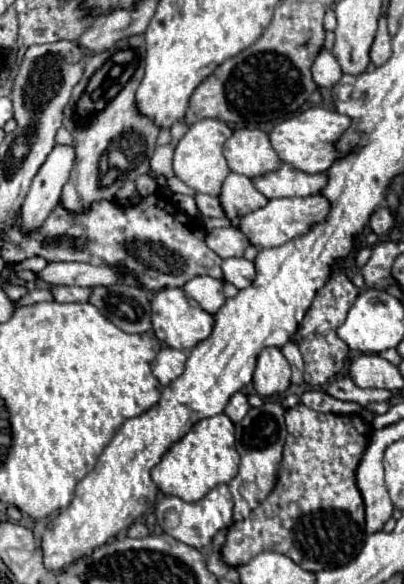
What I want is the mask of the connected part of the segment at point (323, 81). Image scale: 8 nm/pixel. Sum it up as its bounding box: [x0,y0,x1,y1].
[312,49,342,89]

